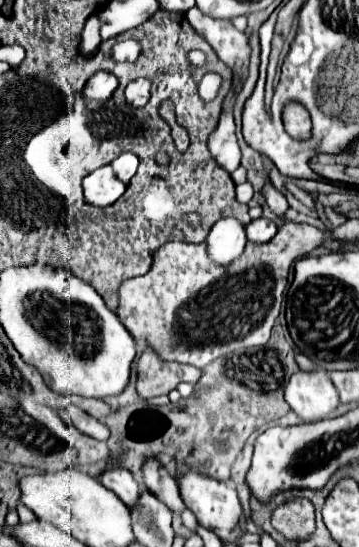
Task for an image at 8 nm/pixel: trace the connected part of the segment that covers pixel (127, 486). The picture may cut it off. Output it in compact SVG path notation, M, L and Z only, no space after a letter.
M123 467L101 471L99 481L101 481L103 487L113 491L127 507L133 505L133 501L137 501L139 493L141 493L141 487L135 483L131 473L127 469L123 469Z

